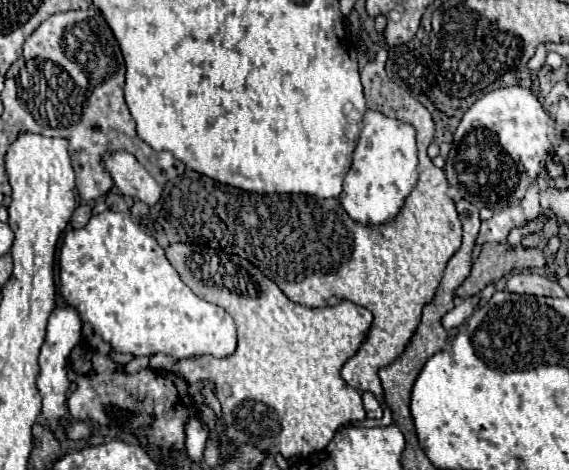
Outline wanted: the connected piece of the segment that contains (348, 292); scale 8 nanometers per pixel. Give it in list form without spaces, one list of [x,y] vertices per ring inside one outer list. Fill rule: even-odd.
[[[380,51],[374,63],[368,63],[360,69],[360,81],[364,85],[364,97],[368,109],[378,109],[386,117],[400,119],[404,123],[410,123],[416,129],[416,143],[418,143],[418,183],[406,197],[402,209],[398,215],[382,225],[360,225],[348,217],[344,207],[338,199],[318,199],[312,195],[260,195],[260,193],[248,193],[230,185],[222,185],[202,173],[196,173],[192,169],[186,169],[180,177],[170,179],[162,191],[160,201],[154,207],[148,207],[148,217],[154,225],[154,235],[160,243],[164,239],[168,243],[196,243],[200,245],[200,237],[208,247],[216,249],[216,241],[224,253],[234,253],[242,259],[248,259],[252,265],[256,265],[268,279],[272,279],[282,293],[300,305],[306,307],[322,307],[322,305],[334,305],[340,299],[350,299],[356,305],[364,305],[372,315],[372,325],[366,333],[366,339],[360,345],[358,355],[350,357],[342,367],[342,377],[348,385],[352,385],[358,391],[372,391],[378,401],[384,401],[382,397],[382,385],[378,379],[378,369],[384,365],[390,365],[408,345],[410,337],[414,335],[414,329],[418,327],[422,307],[426,301],[432,301],[442,269],[446,267],[446,261],[460,249],[462,243],[462,225],[456,213],[454,201],[448,197],[448,181],[442,169],[436,169],[430,157],[426,155],[426,149],[434,135],[434,121],[428,113],[428,109],[416,101],[408,87],[396,85],[384,71],[386,63],[386,51]]]

